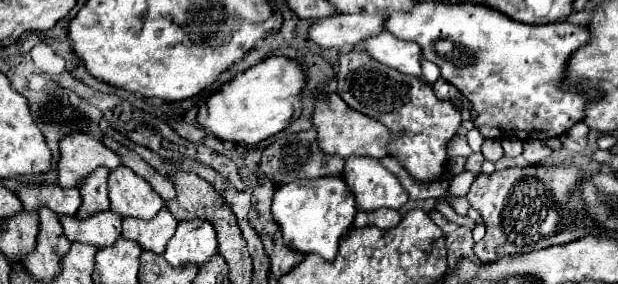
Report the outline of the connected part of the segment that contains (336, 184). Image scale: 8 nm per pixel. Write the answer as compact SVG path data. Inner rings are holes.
M328 175L324 179L296 179L276 189L272 201L272 217L280 225L284 241L300 253L316 253L332 261L338 253L340 241L352 229L356 203L352 189L342 175Z

